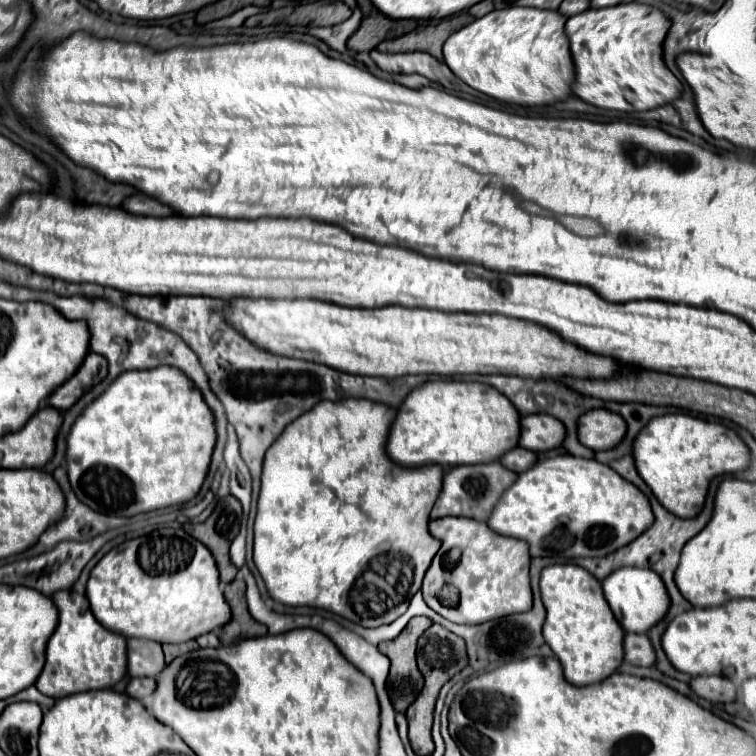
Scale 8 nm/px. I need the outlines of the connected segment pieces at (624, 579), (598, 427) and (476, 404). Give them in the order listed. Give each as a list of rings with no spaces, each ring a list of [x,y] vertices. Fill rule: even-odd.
[[[623,567],[623,569],[613,571],[601,585],[603,585],[603,593],[605,593],[607,603],[611,605],[617,621],[621,623],[621,627],[627,633],[647,633],[669,611],[671,599],[667,595],[667,589],[665,589],[661,577],[651,569]]]
[[[593,409],[579,417],[579,441],[593,451],[607,451],[617,447],[625,433],[625,419],[613,411]]]
[[[427,381],[413,389],[397,411],[391,425],[387,453],[405,467],[427,463],[437,465],[475,465],[499,461],[509,449],[517,447],[521,415],[511,401],[495,387],[485,383]]]

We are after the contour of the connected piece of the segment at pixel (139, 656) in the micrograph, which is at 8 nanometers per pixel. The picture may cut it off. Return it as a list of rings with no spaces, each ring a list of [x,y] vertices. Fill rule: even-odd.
[[[127,639],[129,677],[157,677],[163,673],[165,659],[161,645],[147,639]]]

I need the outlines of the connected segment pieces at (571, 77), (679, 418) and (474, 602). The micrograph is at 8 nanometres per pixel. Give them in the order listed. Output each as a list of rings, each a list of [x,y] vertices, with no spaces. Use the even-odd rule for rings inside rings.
[[[507,7],[491,11],[485,17],[479,17],[467,27],[455,31],[445,41],[445,63],[461,81],[505,103],[551,105],[557,101],[565,101],[573,95],[571,85],[575,81],[575,67],[569,51],[569,39],[565,33],[565,21],[567,17],[563,17],[559,11],[543,11],[533,7]]]
[[[683,413],[651,419],[633,443],[633,457],[655,497],[677,517],[695,517],[703,509],[713,477],[745,471],[751,463],[749,447],[733,429]]]
[[[441,517],[439,521],[429,523],[429,531],[433,537],[443,541],[439,553],[435,555],[435,559],[429,567],[429,573],[445,573],[447,583],[455,585],[459,589],[459,595],[461,595],[459,605],[453,611],[437,611],[439,615],[443,615],[445,619],[455,621],[455,623],[471,623],[473,625],[473,623],[485,623],[491,619],[499,619],[499,617],[507,617],[511,613],[523,613],[523,611],[531,609],[531,605],[533,605],[533,593],[531,593],[531,585],[529,585],[531,557],[529,557],[529,545],[525,541],[499,535],[487,523],[471,521],[467,517]],[[453,549],[461,551],[461,559],[457,563],[451,563],[449,553]]]

